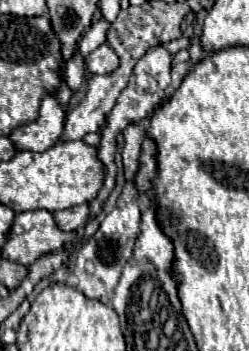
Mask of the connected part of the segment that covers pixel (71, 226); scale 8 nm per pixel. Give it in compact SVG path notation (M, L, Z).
M80 204L80 206L68 208L68 210L54 212L54 220L56 220L56 226L64 232L78 230L88 222L88 204Z

